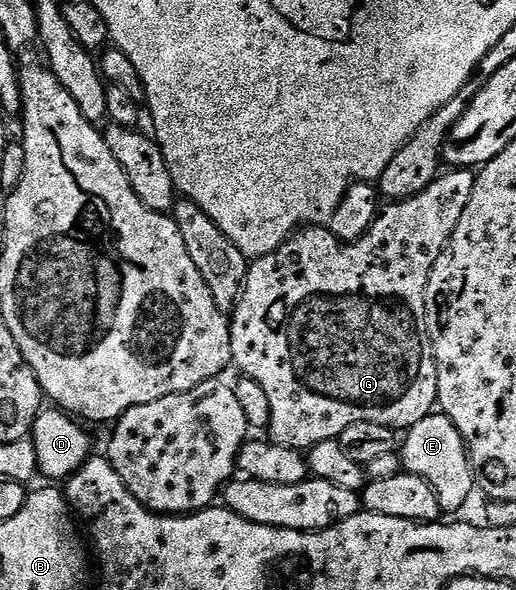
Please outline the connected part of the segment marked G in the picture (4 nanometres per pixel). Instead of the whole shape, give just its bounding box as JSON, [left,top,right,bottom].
[229,169,475,449]

